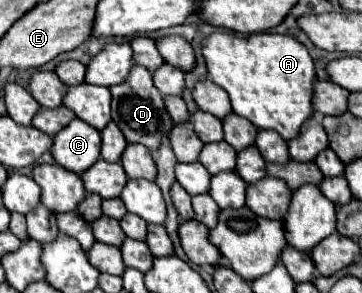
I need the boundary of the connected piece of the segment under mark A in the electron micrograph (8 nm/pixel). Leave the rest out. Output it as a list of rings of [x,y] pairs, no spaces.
[[[211,33],[203,39],[201,53],[213,83],[223,87],[231,99],[233,113],[249,119],[257,129],[273,129],[285,141],[297,135],[301,123],[313,115],[311,89],[315,65],[305,45],[291,35]]]

